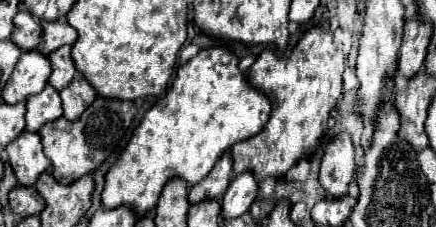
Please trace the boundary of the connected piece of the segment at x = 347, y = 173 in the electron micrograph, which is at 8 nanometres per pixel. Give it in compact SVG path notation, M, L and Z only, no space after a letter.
M340 132L324 150L320 166L320 184L334 198L344 196L348 192L348 184L352 182L356 170L354 152L356 148L346 132Z

